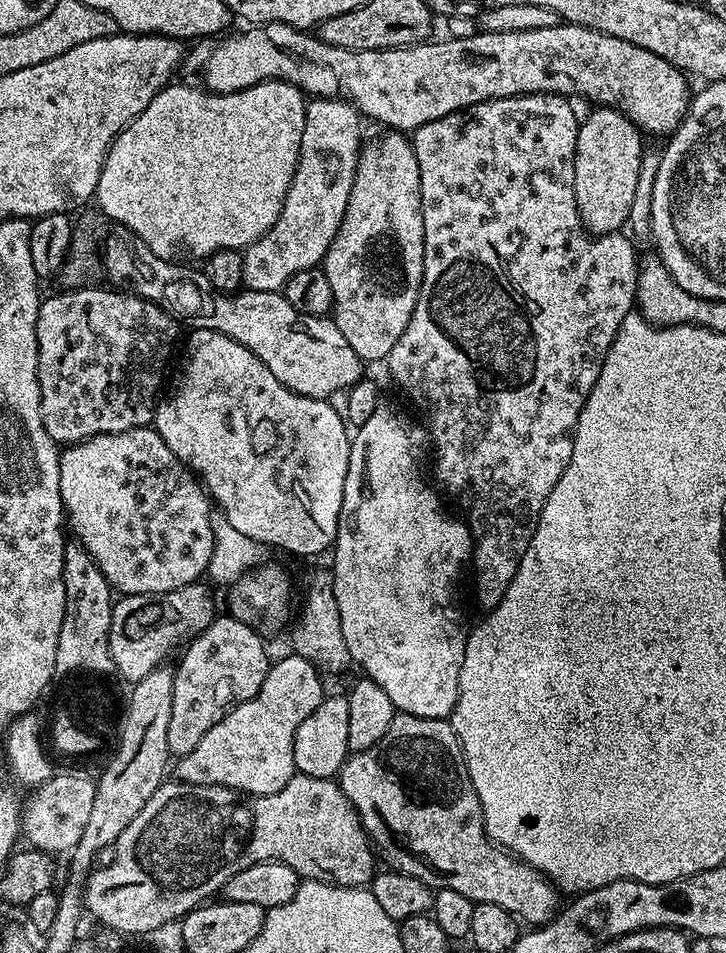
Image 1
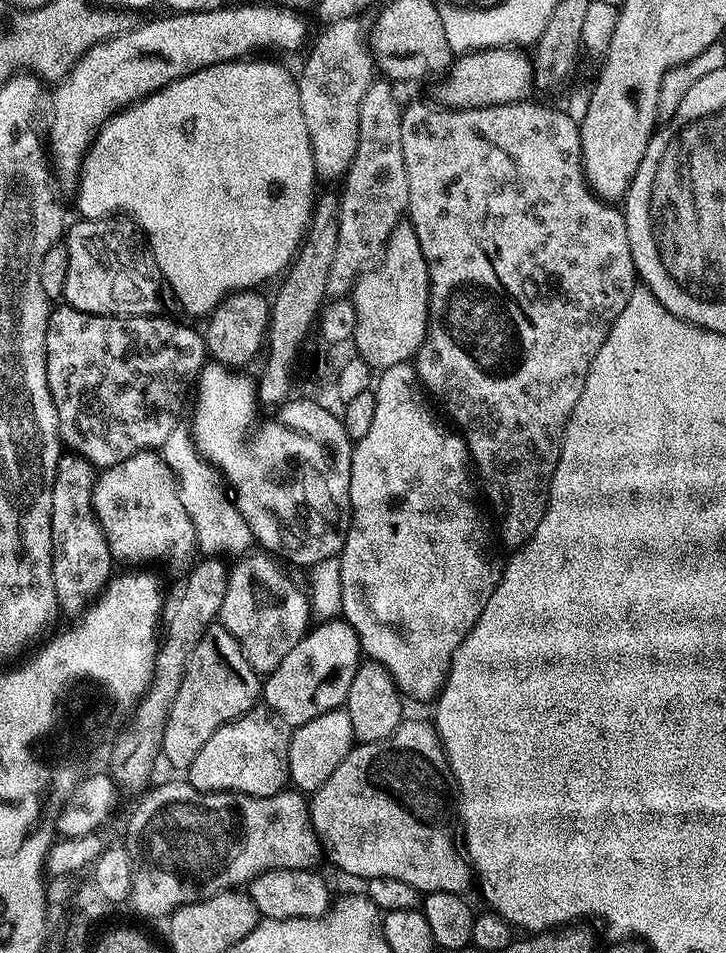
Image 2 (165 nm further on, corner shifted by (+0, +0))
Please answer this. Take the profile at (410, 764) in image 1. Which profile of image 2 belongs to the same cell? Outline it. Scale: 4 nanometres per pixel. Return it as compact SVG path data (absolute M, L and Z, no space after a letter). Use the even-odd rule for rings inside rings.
M405 718L390 738L369 744L357 743L350 754L342 758L342 766L310 796L308 814L326 860L328 856L334 867L341 868L348 876L361 876L364 882L374 878L398 878L422 894L467 893L468 883L473 883L474 876L457 841L456 844L452 841L448 804L436 796L436 788L443 786L444 776L446 780L444 748L429 721L427 724L424 720Z

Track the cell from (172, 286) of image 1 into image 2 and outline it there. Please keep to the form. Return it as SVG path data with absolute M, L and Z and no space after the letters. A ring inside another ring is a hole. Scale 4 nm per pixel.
M105 218L102 220L85 220L77 219L77 224L67 229L66 243L68 245L68 257L70 258L70 266L66 266L66 286L64 287L63 303L67 307L78 310L79 312L89 312L90 314L98 314L99 316L150 316L159 313L160 308L160 288L162 292L162 277L156 259L152 256L152 250L148 247L148 241L144 231L140 229L139 224L131 218Z

